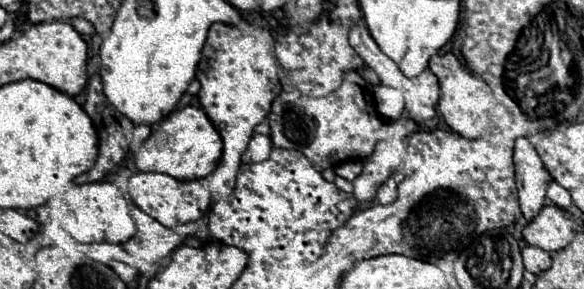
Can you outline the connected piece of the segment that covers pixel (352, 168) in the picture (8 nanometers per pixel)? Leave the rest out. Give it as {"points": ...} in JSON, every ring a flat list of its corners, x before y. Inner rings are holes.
{"points":[[347,161,347,163,339,165,339,167,335,167,335,173,337,173,339,177,347,179,347,181,355,181,355,179,363,173,363,167,361,167,361,163,357,163,357,161]]}

